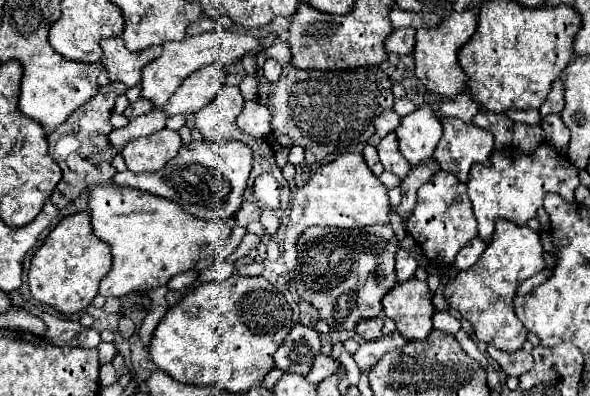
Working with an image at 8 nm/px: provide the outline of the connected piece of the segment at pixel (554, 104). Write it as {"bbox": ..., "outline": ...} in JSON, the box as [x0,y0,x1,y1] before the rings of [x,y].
{"bbox":[540,78,564,116],"outline":[[[558,78],[554,84],[552,84],[552,90],[550,90],[550,94],[546,96],[546,100],[544,100],[544,104],[540,106],[540,114],[542,116],[546,116],[546,114],[550,114],[550,112],[562,112],[562,108],[564,108],[564,82]]]}

